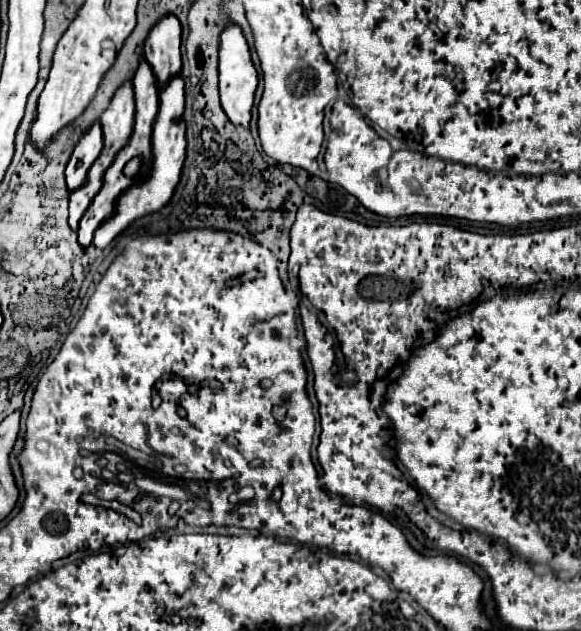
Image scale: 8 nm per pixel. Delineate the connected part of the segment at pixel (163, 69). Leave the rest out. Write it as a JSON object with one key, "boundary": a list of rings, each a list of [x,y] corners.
{"boundary":[[[175,16],[163,18],[145,42],[145,60],[155,72],[159,88],[175,76],[181,76],[181,22]]]}

